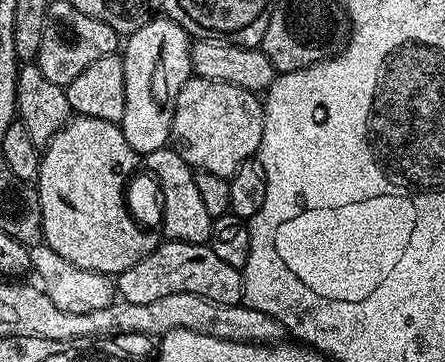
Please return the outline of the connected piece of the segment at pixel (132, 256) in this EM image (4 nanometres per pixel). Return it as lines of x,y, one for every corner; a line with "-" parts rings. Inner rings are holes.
76,116
49,144
43,145
40,173
34,187
42,210
42,240
54,254
82,270
100,272
112,278
130,270
134,262
142,262
162,243
161,237
147,227
141,227
128,212
125,188
138,168
138,153
126,142
119,124
102,122
98,118

